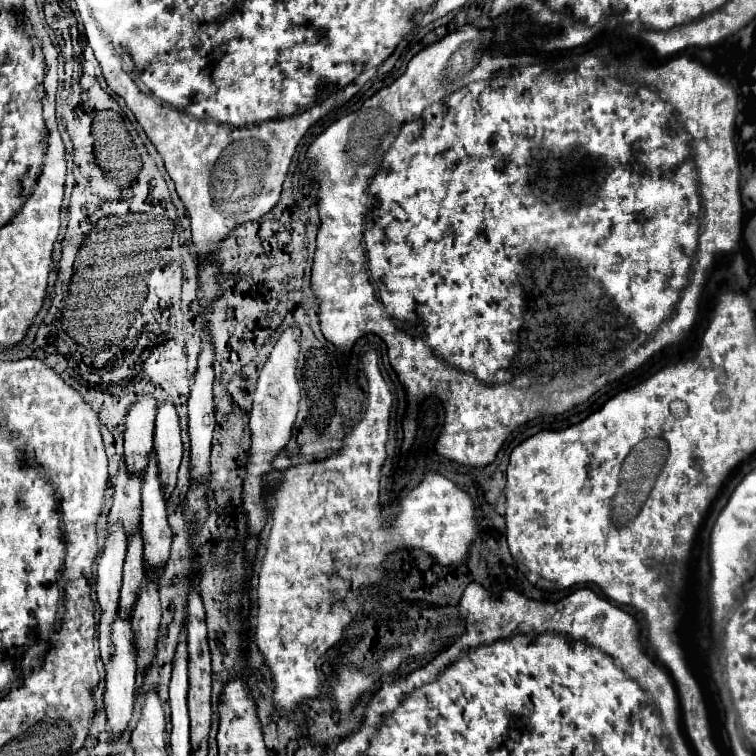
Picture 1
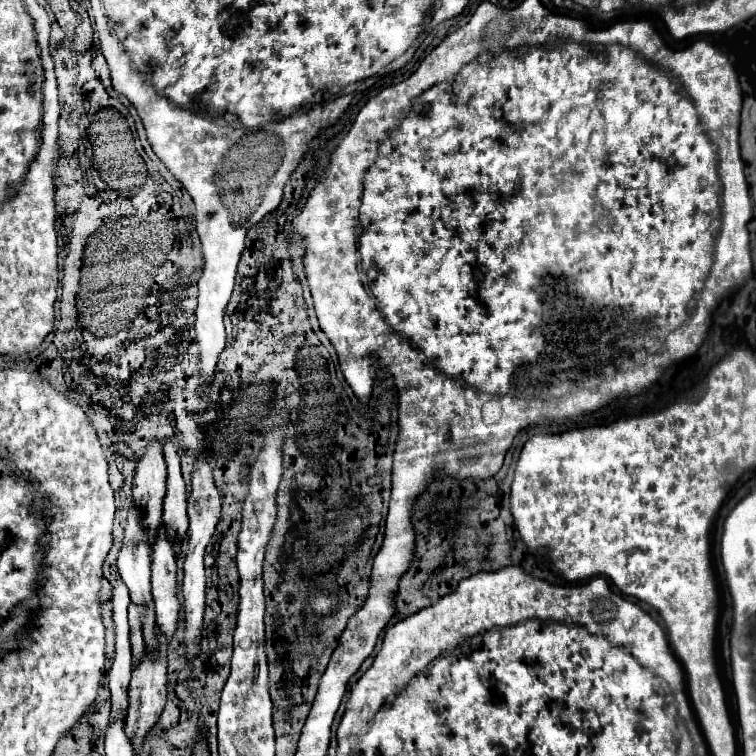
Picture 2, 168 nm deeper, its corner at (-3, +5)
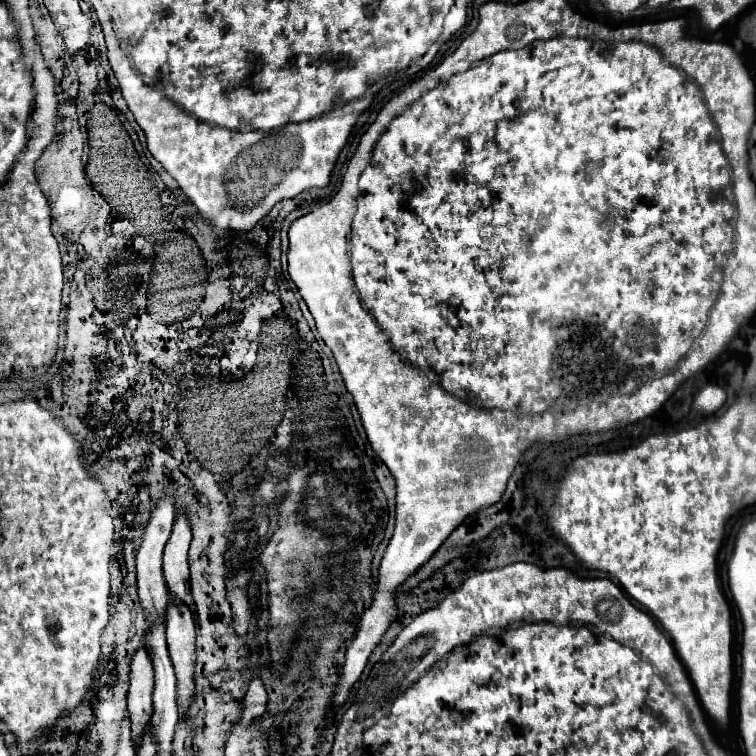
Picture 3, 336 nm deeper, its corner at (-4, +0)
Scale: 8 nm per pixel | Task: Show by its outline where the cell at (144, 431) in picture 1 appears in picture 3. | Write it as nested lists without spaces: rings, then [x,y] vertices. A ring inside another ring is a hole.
[[[163,495],[155,507],[151,509],[151,517],[145,525],[141,547],[137,551],[137,587],[139,587],[139,601],[143,609],[147,611],[147,617],[159,617],[159,621],[165,621],[165,609],[167,609],[167,585],[161,569],[161,557],[163,557],[163,547],[169,539],[169,533],[173,529],[173,519],[175,519],[175,499],[169,495]]]

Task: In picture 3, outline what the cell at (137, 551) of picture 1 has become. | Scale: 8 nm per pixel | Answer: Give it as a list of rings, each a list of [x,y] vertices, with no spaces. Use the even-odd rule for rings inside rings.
[[[137,649],[131,661],[131,675],[129,675],[129,713],[133,723],[133,741],[139,741],[139,733],[143,733],[143,725],[149,725],[147,719],[151,719],[153,713],[153,669],[151,659],[145,649]]]

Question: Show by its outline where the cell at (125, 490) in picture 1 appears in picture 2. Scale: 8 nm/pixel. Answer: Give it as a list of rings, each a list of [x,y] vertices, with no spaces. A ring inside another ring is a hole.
[[[138,508],[130,510],[128,516],[128,526],[124,532],[124,544],[120,548],[120,556],[118,556],[118,572],[124,580],[124,584],[130,590],[130,600],[132,604],[140,604],[146,608],[144,616],[142,616],[142,632],[144,632],[144,642],[146,642],[146,650],[154,652],[158,648],[158,638],[156,638],[156,620],[154,620],[154,600],[152,600],[152,592],[150,592],[150,544],[146,538],[146,530],[142,526],[142,516],[138,512]]]

